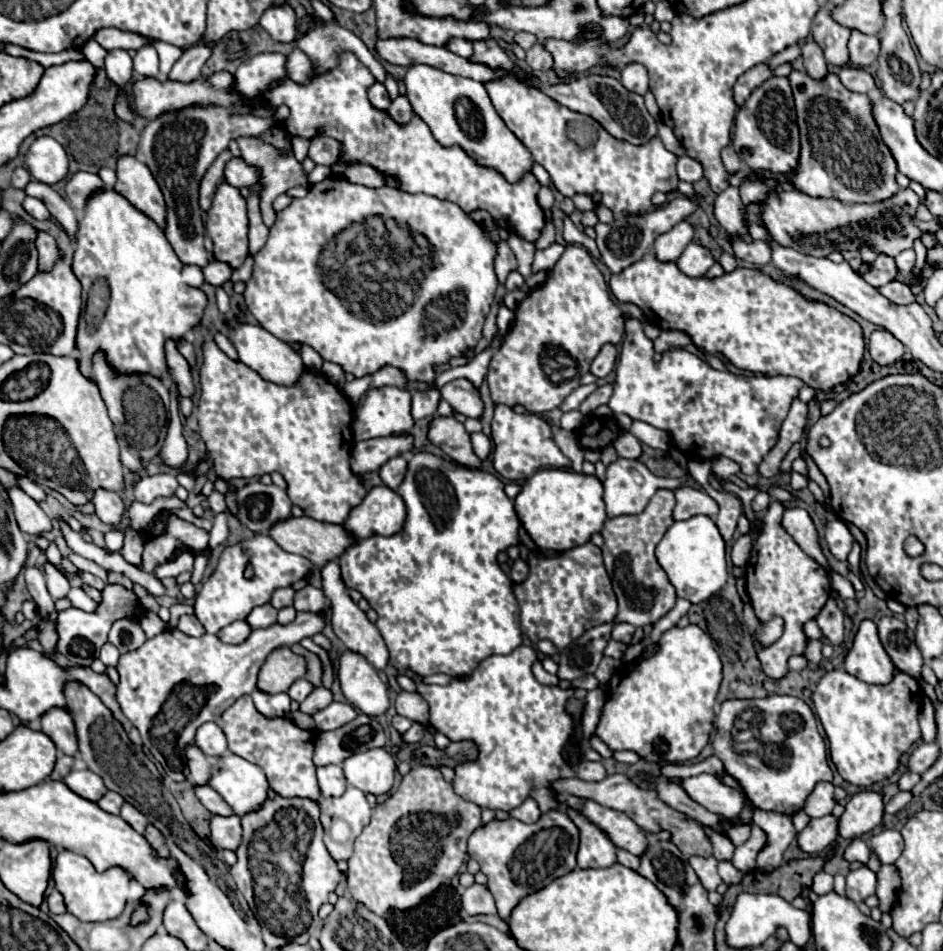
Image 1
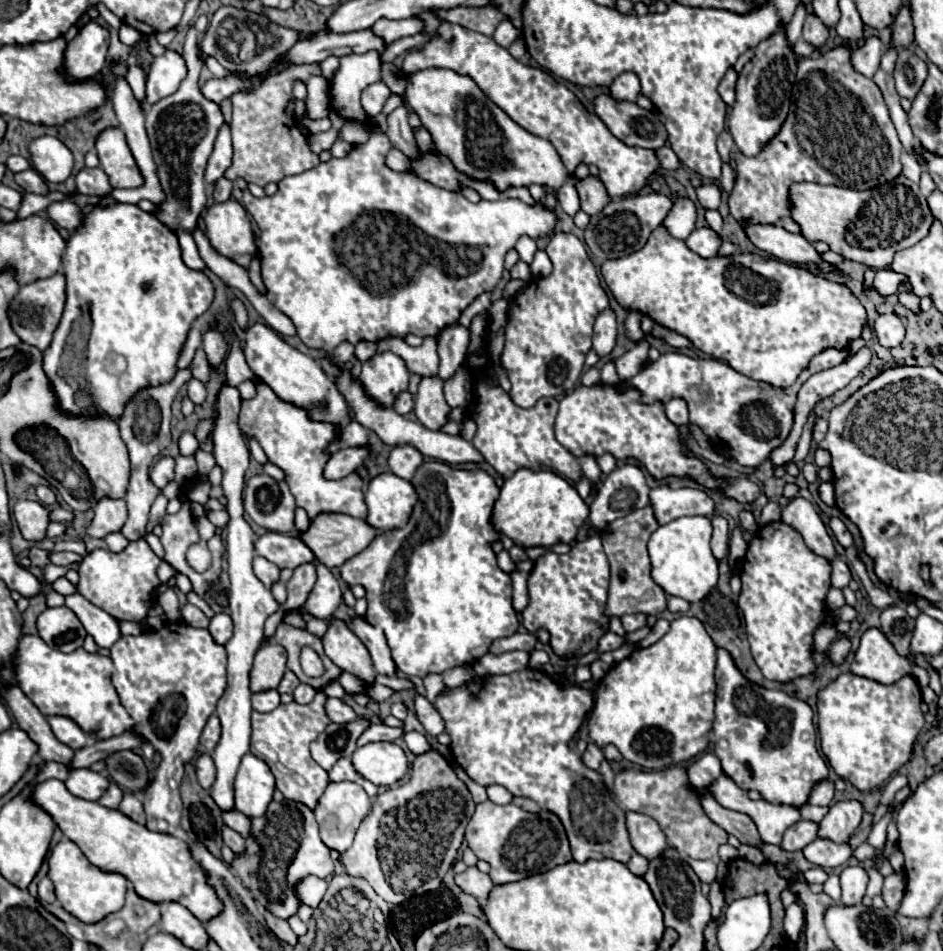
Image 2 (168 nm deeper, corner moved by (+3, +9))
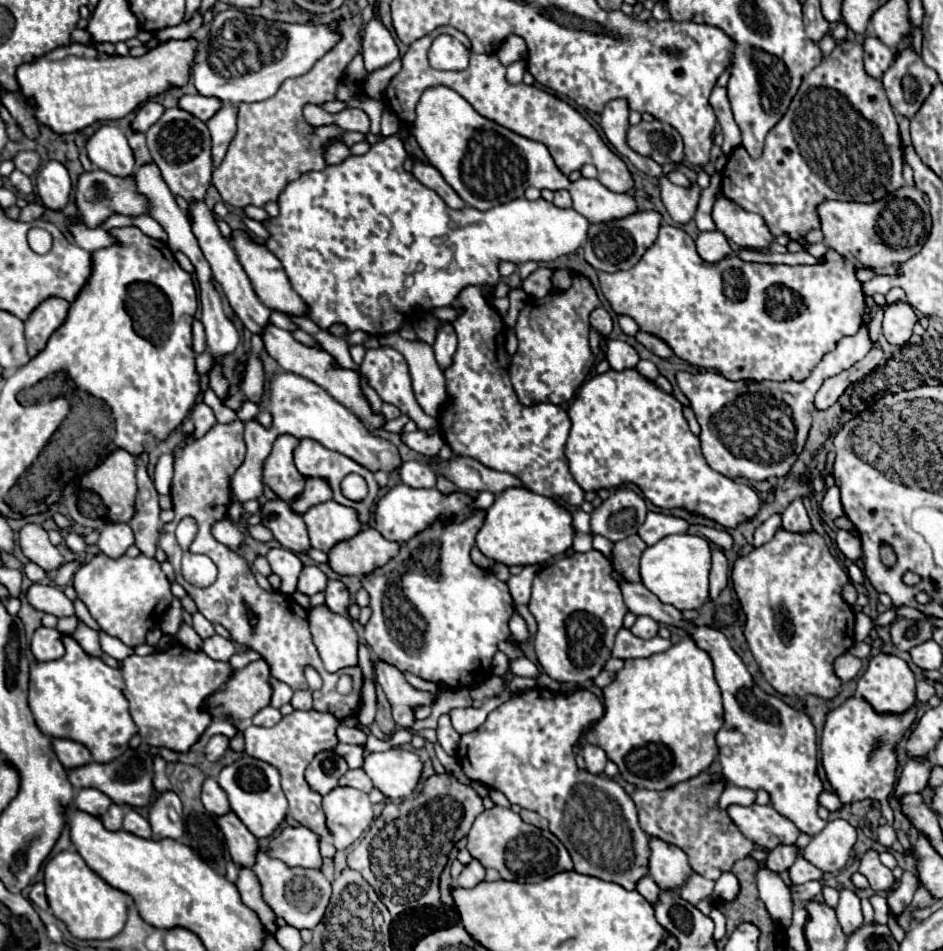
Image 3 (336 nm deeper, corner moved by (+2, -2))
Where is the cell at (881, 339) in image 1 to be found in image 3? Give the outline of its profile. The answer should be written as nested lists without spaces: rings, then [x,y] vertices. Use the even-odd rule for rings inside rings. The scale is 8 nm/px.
[[[896,301],[884,309],[884,321],[882,321],[884,337],[892,345],[904,345],[904,343],[908,343],[916,321],[918,321],[918,317],[916,317],[912,305],[904,303],[904,301]]]

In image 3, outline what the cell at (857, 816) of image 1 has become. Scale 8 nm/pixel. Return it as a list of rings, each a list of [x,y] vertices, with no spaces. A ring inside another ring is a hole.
[[[834,819],[816,837],[810,839],[802,857],[820,871],[834,873],[848,863],[854,843],[856,829],[844,819]]]

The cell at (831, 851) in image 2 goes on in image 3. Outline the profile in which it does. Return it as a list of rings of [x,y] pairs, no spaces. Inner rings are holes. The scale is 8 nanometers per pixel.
[[[798,857],[794,861],[794,865],[788,869],[788,875],[790,875],[790,881],[792,883],[806,883],[806,881],[812,881],[812,879],[822,879],[822,871],[818,867],[814,867],[812,863],[808,863],[804,857]]]

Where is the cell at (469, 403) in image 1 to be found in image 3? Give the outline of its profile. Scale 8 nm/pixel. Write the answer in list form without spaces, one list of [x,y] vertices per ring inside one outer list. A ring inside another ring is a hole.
[[[444,321],[442,327],[436,333],[436,341],[434,341],[434,353],[436,353],[436,361],[440,363],[442,369],[452,365],[452,357],[456,353],[456,333],[450,321]]]

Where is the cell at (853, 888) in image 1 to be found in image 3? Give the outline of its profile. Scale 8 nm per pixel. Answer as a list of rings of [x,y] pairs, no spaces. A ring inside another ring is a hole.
[[[842,891],[840,893],[840,903],[836,907],[836,917],[838,917],[838,923],[842,925],[842,931],[848,935],[848,933],[854,933],[862,923],[862,911],[860,911],[860,899],[854,891]]]

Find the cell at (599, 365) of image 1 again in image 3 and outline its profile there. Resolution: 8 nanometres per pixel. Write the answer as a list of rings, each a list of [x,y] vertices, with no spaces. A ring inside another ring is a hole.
[[[596,307],[590,313],[590,325],[594,325],[602,335],[610,335],[612,331],[612,317],[604,307]]]

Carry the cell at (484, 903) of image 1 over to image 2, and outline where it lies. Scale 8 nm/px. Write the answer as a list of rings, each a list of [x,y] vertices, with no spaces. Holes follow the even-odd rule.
[[[475,866],[467,868],[463,874],[455,876],[455,884],[465,894],[475,896],[479,902],[487,902],[489,892],[493,890],[493,882],[487,874],[479,872]]]

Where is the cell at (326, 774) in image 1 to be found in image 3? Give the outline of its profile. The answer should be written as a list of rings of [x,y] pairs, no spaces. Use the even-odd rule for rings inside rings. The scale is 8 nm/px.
[[[350,769],[346,771],[342,777],[340,777],[340,785],[346,785],[346,787],[354,787],[354,789],[360,789],[364,793],[370,793],[372,791],[372,779],[364,773],[364,769]]]

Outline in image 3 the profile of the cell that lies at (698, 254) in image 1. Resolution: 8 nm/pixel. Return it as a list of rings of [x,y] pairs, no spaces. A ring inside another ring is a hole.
[[[720,231],[700,233],[700,237],[696,239],[696,249],[698,249],[698,255],[708,263],[716,263],[724,257],[734,255],[734,251],[730,249],[728,239]]]

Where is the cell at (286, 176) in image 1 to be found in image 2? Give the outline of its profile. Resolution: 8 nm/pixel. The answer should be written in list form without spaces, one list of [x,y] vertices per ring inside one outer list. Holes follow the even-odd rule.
[[[303,64],[287,68],[281,74],[273,74],[261,86],[251,92],[239,92],[231,98],[233,102],[233,164],[225,172],[225,178],[235,180],[237,176],[253,182],[257,186],[267,186],[269,182],[279,182],[285,176],[301,174],[319,164],[319,156],[311,154],[303,136],[299,134],[295,122],[285,114],[285,104],[293,96],[291,86],[295,80],[307,82],[311,74],[319,74],[319,64]]]

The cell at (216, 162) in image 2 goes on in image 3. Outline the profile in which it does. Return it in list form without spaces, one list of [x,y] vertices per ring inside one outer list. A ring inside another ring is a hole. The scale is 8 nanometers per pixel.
[[[224,105],[216,111],[216,115],[206,123],[212,135],[212,159],[214,165],[218,167],[226,155],[226,149],[236,135],[236,113],[238,107],[234,105]]]

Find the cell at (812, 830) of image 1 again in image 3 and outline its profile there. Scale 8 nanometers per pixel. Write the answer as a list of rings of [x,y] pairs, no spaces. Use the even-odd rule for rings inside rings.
[[[780,845],[768,853],[766,867],[774,873],[782,873],[782,871],[790,869],[794,859],[796,859],[796,847],[794,845]]]

